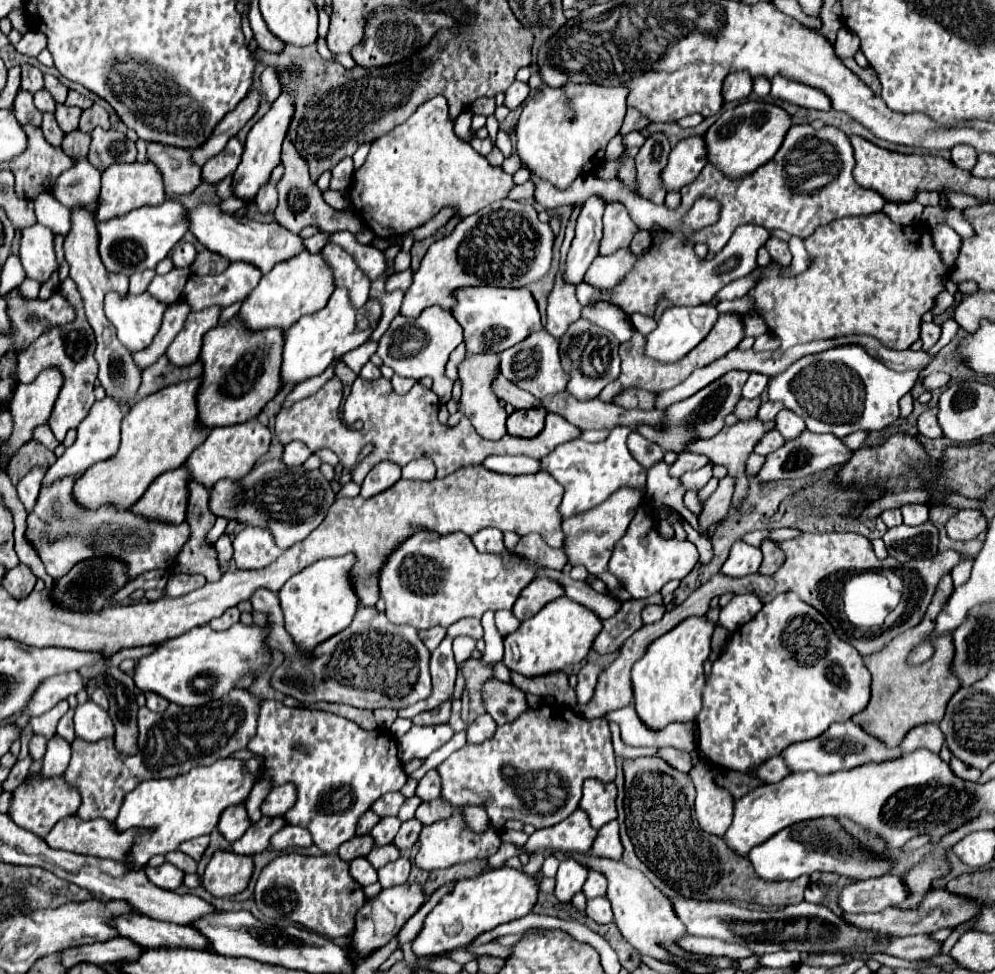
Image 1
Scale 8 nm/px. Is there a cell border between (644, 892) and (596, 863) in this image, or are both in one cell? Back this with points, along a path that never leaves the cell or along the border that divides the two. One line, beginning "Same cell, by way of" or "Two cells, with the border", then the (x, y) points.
Same cell, by way of (620, 880)

